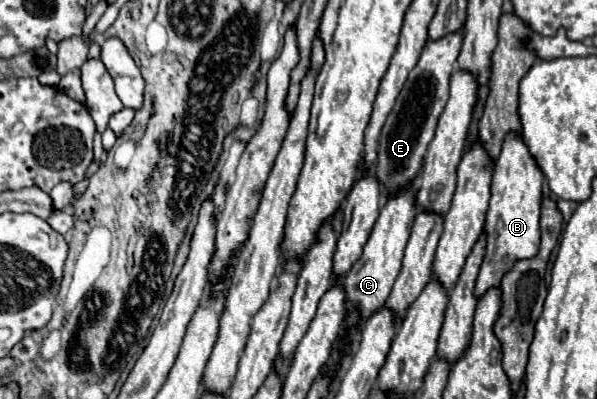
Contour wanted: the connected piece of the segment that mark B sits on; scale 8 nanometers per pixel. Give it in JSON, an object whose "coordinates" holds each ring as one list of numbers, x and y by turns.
{"coordinates":[[508,132,502,152,494,164,492,176,492,198,486,214,486,256,476,280,476,296,480,298,488,288,498,286,502,272,512,268,514,260,536,256,540,244,540,202,542,202,542,180,544,174,530,154,524,138,518,132]]}

